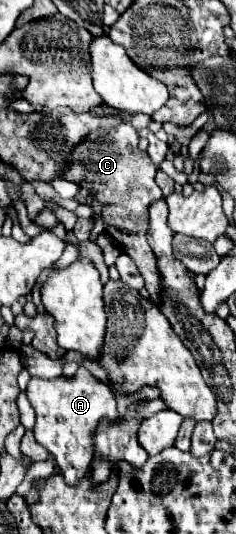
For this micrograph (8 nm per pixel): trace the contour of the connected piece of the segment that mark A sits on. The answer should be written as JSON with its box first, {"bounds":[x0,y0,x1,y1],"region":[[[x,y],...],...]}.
{"bounds":[27,367,119,485],"region":[[[81,367],[81,371],[77,371],[73,377],[31,377],[27,385],[27,397],[37,415],[33,427],[35,439],[53,455],[65,481],[69,485],[79,483],[79,479],[87,473],[91,465],[91,443],[95,443],[95,431],[99,421],[105,417],[111,421],[119,417],[113,391]]]}

